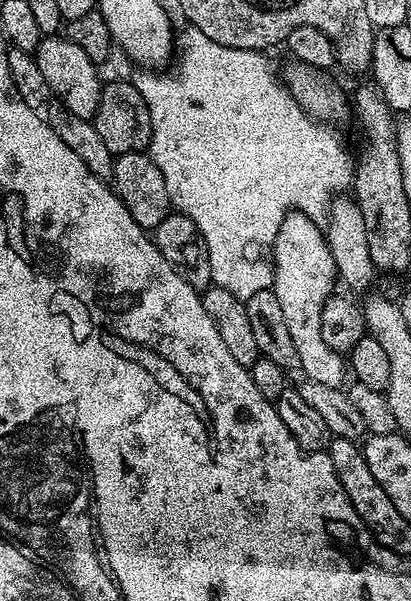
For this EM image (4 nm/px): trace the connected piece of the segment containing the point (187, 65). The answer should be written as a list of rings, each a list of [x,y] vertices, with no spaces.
[[[189,28],[187,30],[188,38],[184,41],[185,53],[175,62],[176,73],[164,73],[168,71],[140,71],[137,77],[134,77],[136,89],[146,99],[146,107],[150,111],[152,120],[152,143],[150,146],[150,156],[152,161],[162,171],[162,179],[166,179],[166,191],[172,200],[172,209],[175,212],[186,215],[191,219],[196,232],[201,241],[203,241],[208,258],[210,259],[210,275],[212,276],[212,285],[218,289],[225,289],[241,299],[247,299],[250,295],[258,295],[258,291],[271,289],[272,272],[268,270],[268,241],[272,241],[272,232],[276,230],[276,224],[280,222],[280,209],[272,209],[276,205],[276,189],[264,189],[258,182],[260,181],[288,181],[288,201],[296,201],[308,209],[308,213],[327,214],[334,195],[339,189],[347,190],[354,180],[354,161],[348,158],[348,153],[344,150],[344,145],[340,142],[340,137],[335,133],[335,128],[321,123],[305,113],[304,108],[292,98],[291,93],[282,84],[278,78],[272,74],[272,69],[263,61],[259,52],[251,49],[231,49],[225,45],[214,43],[202,35],[202,31]]]

